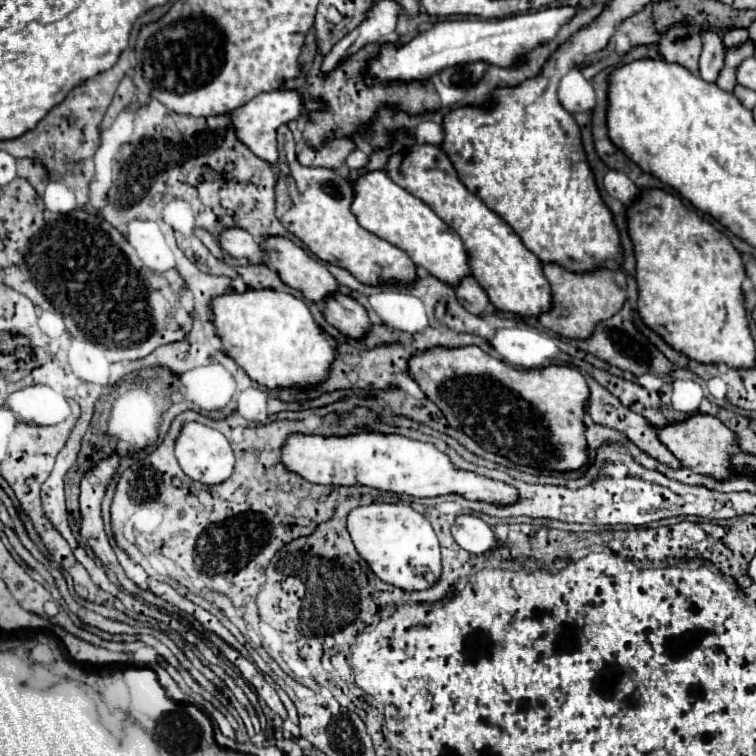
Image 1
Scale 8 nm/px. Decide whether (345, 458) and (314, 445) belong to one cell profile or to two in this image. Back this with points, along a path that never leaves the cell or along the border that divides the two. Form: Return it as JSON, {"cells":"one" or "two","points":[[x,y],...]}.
{"cells":"one","points":[[330,455]]}

